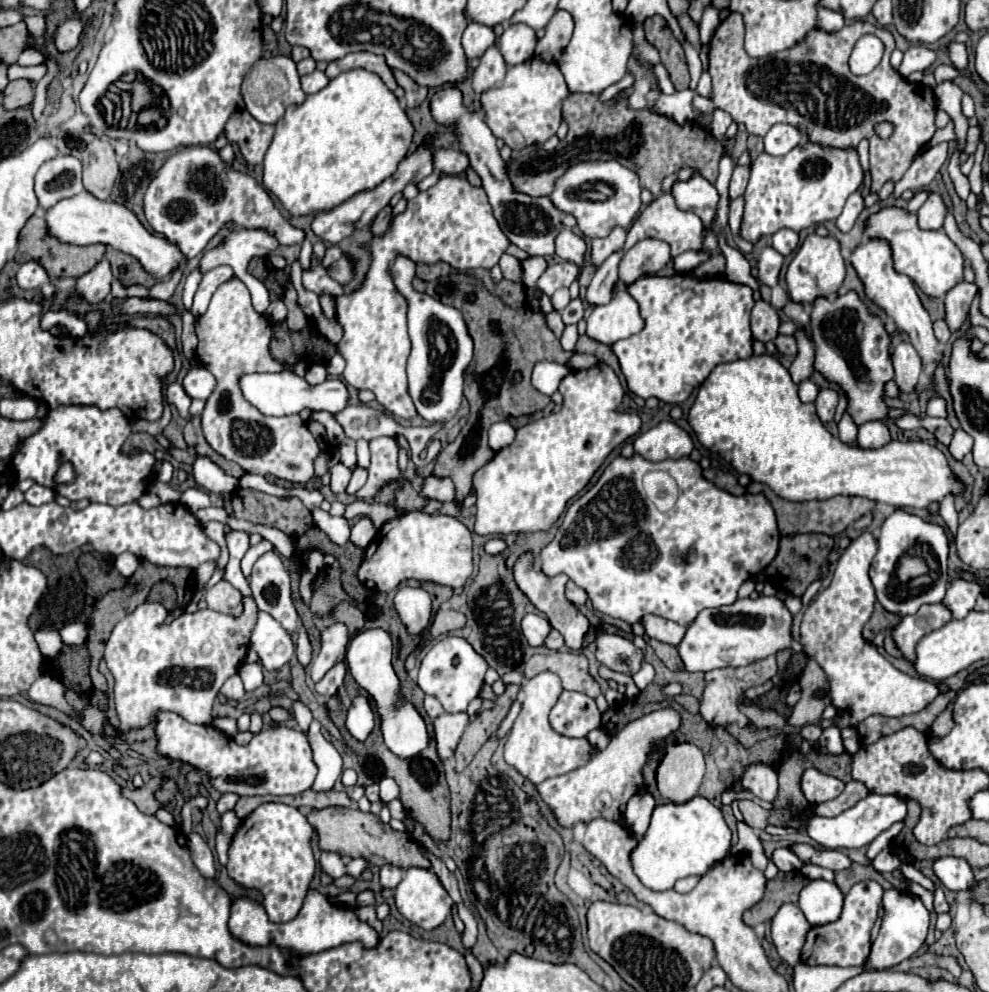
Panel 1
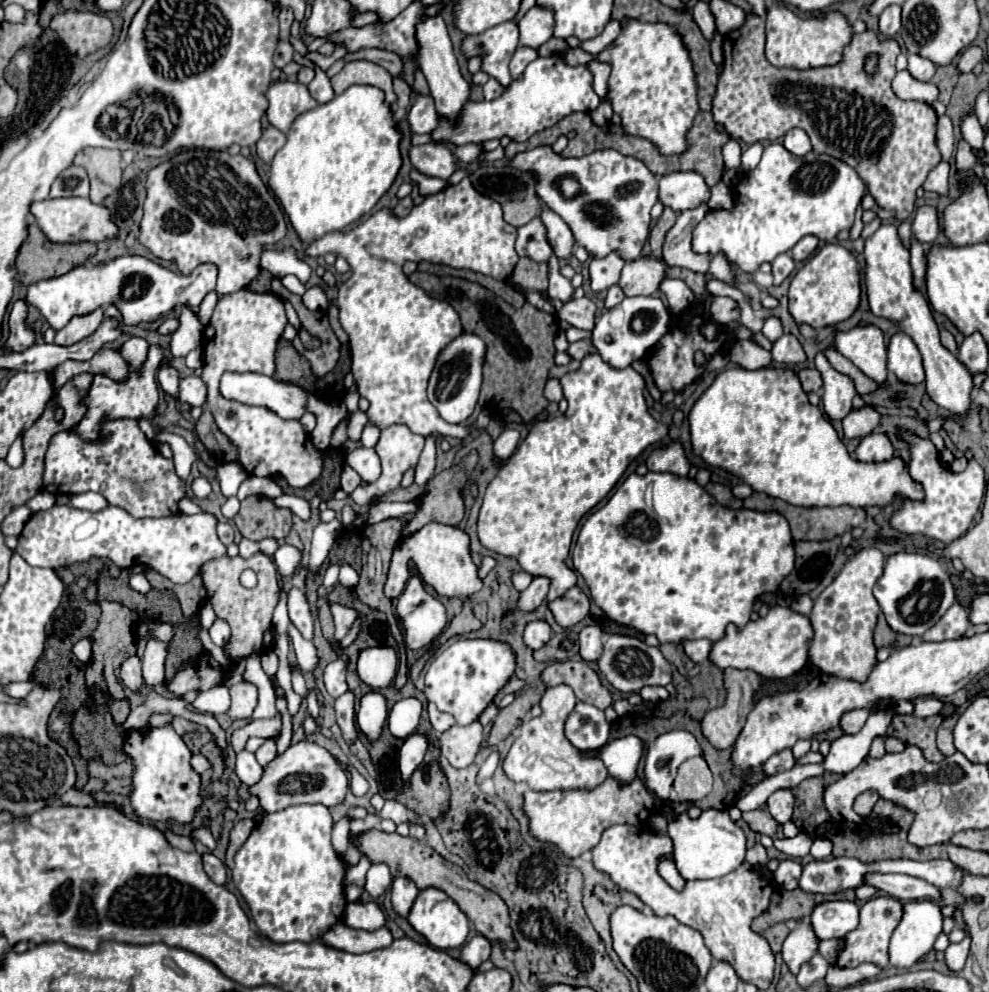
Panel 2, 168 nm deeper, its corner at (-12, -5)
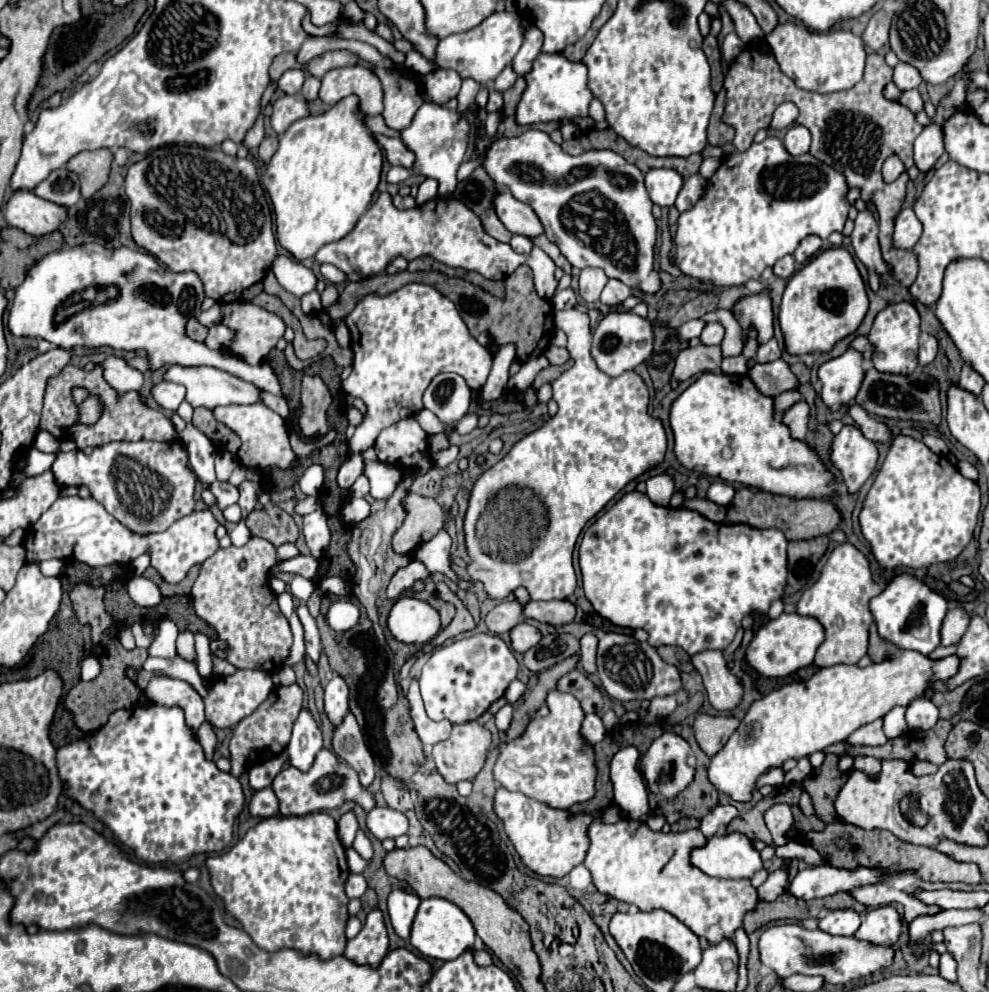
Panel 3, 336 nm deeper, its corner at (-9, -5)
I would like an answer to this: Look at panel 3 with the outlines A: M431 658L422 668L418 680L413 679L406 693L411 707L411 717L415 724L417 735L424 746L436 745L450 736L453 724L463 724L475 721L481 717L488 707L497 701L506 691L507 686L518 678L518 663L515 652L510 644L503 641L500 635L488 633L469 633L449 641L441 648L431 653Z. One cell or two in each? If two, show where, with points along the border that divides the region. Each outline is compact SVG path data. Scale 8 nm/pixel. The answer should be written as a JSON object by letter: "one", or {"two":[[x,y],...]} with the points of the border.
{"A":{"two":[[418,680],[416,685],[419,689],[425,712],[435,720],[446,718],[452,724]]}}

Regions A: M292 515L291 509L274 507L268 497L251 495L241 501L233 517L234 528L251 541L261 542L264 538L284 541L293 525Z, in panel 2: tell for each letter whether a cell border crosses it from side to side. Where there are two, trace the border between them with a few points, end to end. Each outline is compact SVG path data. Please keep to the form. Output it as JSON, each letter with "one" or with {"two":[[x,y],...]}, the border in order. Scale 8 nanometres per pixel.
{"A":"one"}

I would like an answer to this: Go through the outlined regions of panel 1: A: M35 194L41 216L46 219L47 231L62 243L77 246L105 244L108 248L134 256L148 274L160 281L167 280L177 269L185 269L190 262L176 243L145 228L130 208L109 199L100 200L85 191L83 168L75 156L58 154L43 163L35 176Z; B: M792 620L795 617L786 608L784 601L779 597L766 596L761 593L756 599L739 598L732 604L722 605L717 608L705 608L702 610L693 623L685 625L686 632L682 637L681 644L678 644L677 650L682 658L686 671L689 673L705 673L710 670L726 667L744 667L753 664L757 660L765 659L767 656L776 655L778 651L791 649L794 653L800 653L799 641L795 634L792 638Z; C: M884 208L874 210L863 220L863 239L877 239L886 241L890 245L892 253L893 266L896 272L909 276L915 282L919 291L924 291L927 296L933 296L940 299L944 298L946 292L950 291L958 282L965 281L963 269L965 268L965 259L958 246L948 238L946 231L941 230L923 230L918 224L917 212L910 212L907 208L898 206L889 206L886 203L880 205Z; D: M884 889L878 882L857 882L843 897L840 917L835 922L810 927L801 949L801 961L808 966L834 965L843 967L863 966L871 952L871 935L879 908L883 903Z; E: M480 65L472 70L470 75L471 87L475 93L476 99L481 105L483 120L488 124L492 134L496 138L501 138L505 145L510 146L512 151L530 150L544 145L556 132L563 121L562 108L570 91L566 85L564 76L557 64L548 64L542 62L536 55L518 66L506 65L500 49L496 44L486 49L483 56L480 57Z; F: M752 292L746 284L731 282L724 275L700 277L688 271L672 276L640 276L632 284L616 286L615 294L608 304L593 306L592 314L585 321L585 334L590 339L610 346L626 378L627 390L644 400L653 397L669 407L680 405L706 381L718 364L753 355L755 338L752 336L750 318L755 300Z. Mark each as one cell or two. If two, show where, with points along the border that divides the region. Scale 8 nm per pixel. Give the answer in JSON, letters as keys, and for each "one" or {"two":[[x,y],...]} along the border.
{"A":{"two":[[84,191],[60,199],[42,212]]},"B":"one","C":"one","D":"one","E":{"two":[[510,66],[500,84],[487,89],[477,98]]},"F":{"two":[[622,287],[638,304],[644,325],[641,330],[618,339],[610,346]]}}

